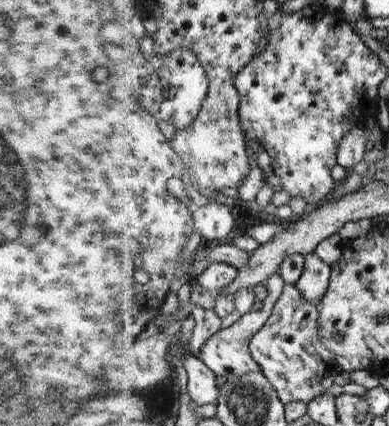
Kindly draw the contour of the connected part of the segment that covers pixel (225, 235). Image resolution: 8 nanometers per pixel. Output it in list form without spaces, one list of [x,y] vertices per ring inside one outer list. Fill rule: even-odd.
[[[218,198],[210,200],[210,202],[199,208],[195,208],[194,222],[196,223],[196,231],[201,233],[203,240],[207,244],[215,244],[220,239],[229,239],[231,231],[237,227],[237,219],[235,213],[229,205],[224,205]]]

